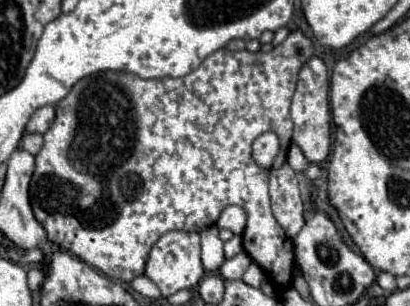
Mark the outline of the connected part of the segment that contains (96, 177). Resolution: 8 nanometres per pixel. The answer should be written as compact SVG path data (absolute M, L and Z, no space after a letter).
M293 30L287 36L287 40L283 44L275 46L271 52L249 52L249 50L231 52L227 48L221 48L221 50L213 52L211 56L207 56L197 70L193 70L191 74L187 74L183 78L143 80L143 78L127 74L127 72L99 72L99 74L93 74L89 78L79 80L71 88L71 92L55 108L55 112L57 112L55 128L51 126L45 132L45 146L35 156L37 158L37 168L33 172L31 186L29 186L29 198L31 198L33 214L41 222L41 226L45 228L49 242L63 246L65 250L79 256L81 260L85 260L93 268L101 270L105 276L129 284L133 278L145 274L143 266L145 266L145 260L149 258L149 248L159 240L159 236L163 236L169 230L201 232L203 228L213 226L217 222L217 218L219 218L219 214L221 214L221 210L225 206L235 204L235 206L241 206L247 212L247 228L243 232L243 248L245 248L245 252L263 268L267 278L271 282L275 282L277 288L283 290L283 288L291 286L289 282L293 280L293 260L295 260L293 242L291 242L291 238L285 236L283 228L277 224L277 220L275 220L275 216L271 212L271 204L269 204L269 170L255 164L255 160L251 156L251 144L259 134L275 132L279 136L279 140L281 140L281 150L277 154L275 162L273 162L273 168L279 168L281 164L285 164L285 156L287 156L287 150L291 146L291 134L293 134L293 120L289 116L291 96L295 92L301 66L313 54L315 54L315 48L313 48L311 40L301 30Z

